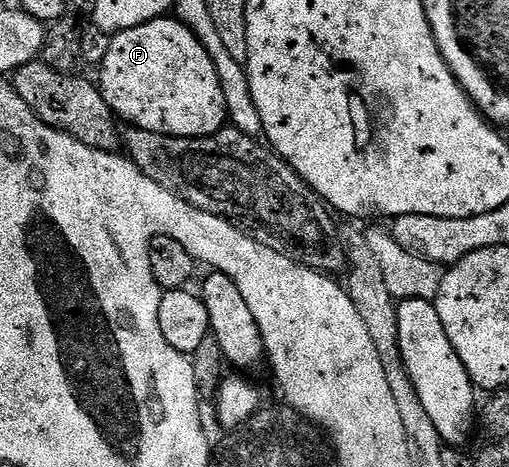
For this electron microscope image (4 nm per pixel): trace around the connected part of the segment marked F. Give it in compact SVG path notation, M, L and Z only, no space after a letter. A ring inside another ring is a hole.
M177 17L118 31L111 36L109 53L97 74L97 86L112 112L132 128L200 139L217 133L228 122L225 93L213 57Z

